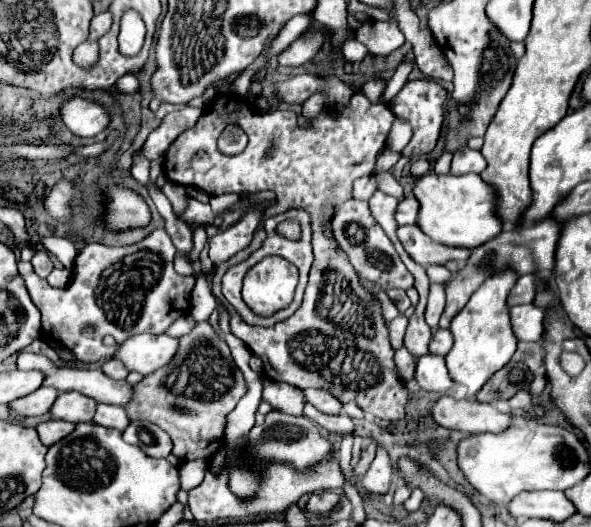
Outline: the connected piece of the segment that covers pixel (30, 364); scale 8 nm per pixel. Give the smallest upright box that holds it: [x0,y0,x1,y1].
[17,350,131,406]

